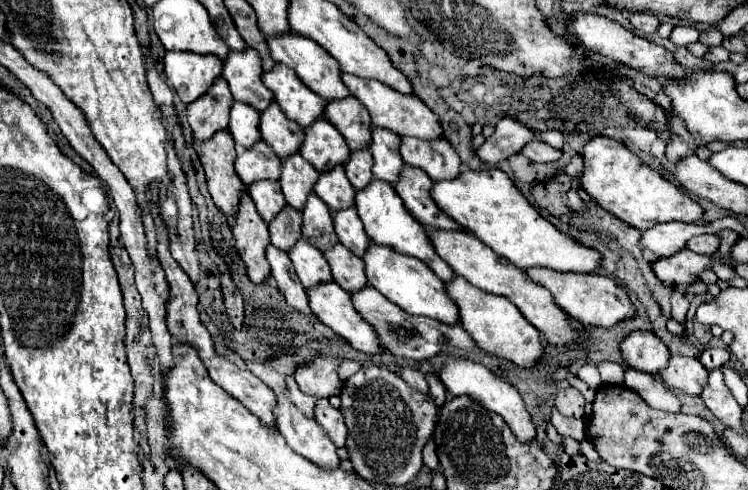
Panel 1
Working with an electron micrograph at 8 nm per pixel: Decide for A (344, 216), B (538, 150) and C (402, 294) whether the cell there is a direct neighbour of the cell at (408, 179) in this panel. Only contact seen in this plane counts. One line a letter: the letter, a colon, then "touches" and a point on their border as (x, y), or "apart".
A: apart
B: apart
C: apart

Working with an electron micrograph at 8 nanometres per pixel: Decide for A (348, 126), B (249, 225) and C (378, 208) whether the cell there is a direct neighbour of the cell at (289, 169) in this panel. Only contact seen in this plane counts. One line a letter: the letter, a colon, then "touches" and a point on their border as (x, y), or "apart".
A: apart
B: apart
C: apart

